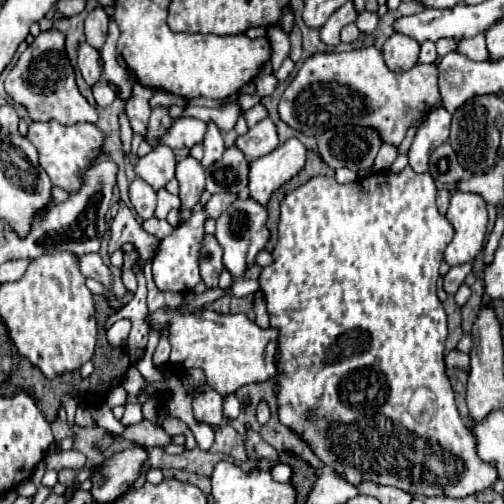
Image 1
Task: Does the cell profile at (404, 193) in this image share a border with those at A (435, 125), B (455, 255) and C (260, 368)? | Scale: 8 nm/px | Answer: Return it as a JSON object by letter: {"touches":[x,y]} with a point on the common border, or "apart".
{"A":{"touches":[416,172]},"B":{"touches":[452,237]},"C":{"touches":[277,349]}}

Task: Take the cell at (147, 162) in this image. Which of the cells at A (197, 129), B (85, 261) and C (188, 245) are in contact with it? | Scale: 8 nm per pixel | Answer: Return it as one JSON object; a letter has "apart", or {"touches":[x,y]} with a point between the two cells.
{"A":{"touches":[167,145]},"B":"apart","C":"apart"}

